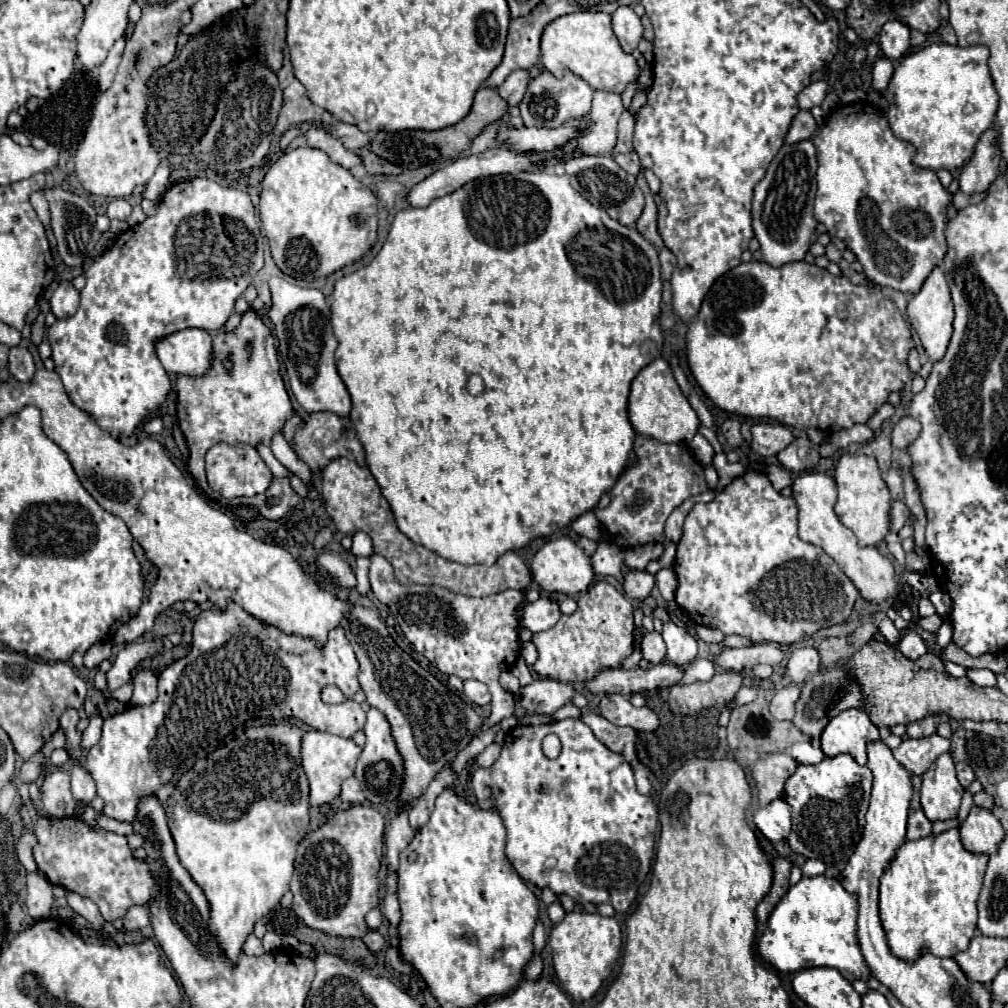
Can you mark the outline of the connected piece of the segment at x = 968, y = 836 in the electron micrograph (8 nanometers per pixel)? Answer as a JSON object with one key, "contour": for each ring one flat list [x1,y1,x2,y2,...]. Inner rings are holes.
{"contour":[[972,806,966,822,960,828,962,844,972,854,984,854,990,856,998,852,998,844,1002,842,1002,836,1006,836,1000,820,984,808]]}

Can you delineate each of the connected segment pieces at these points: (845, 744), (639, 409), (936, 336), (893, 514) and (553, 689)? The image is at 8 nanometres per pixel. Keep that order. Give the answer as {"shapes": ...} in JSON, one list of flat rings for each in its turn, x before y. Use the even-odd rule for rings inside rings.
{"shapes":[[[848,708,834,716,822,732,822,750,826,756,850,754,860,766,866,764,866,742,878,740,878,728,860,708]],[[664,358,650,362,632,380,628,396,628,420,638,434,650,436,662,444,688,444,700,426,696,412,682,396,680,386,676,384,674,374]],[[936,266,930,272,930,276,922,284,922,288,908,302,908,320,910,320,912,328,916,330,928,358,932,362,938,362,948,348,948,342,950,342,950,336,952,336,952,320,954,320,954,306,952,306,952,300,950,300,950,290,948,290,942,266]],[[892,502,890,510,890,530,900,530,910,520,910,510,904,502]],[[550,678,534,680,532,684,520,688,518,702,536,714,554,714,558,708,568,704,574,698,576,690,568,682,558,682]]]}

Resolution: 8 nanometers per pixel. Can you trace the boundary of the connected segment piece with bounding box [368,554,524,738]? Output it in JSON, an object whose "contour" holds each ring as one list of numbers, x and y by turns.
{"contour":[[374,554,370,564,370,586,374,596,388,608,394,608,396,622,402,626,404,636,414,644,416,652,422,652,444,674,456,674,462,680,474,678,488,686,492,694,492,712,484,720,482,728,474,732,474,738,492,728,516,710,516,698,498,684,502,670,510,670,520,654,522,640,516,630,516,606,524,600,520,590,504,590,486,598,472,598,454,594,440,586,402,586,398,584,390,562,384,556]]}

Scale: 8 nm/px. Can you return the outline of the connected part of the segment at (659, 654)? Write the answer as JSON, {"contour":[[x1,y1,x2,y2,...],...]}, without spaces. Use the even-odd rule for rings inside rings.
{"contour":[[648,632,642,638,642,656,650,664,660,664,666,658,666,644,658,632]]}

